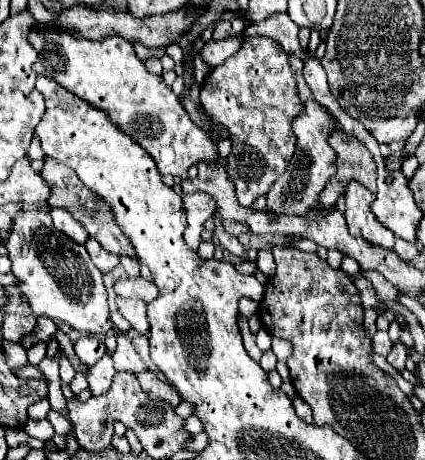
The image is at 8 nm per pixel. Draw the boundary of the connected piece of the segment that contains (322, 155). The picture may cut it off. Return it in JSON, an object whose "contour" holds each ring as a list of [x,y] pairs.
{"contour":[[[313,98],[303,102],[301,114],[293,120],[291,128],[297,136],[297,148],[289,162],[289,168],[277,178],[277,182],[267,192],[267,210],[277,214],[305,214],[305,210],[319,206],[317,196],[325,188],[327,180],[335,174],[335,154],[329,146],[329,126],[325,128],[325,122],[331,122],[331,126],[337,126],[337,118],[325,110],[325,106],[313,102]]]}

